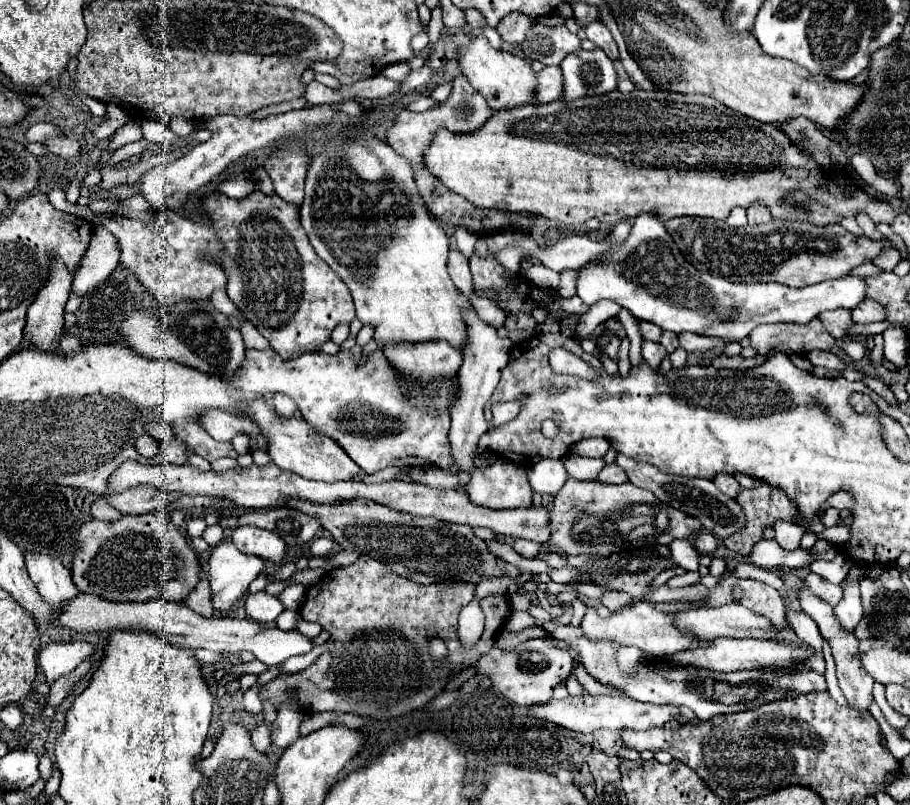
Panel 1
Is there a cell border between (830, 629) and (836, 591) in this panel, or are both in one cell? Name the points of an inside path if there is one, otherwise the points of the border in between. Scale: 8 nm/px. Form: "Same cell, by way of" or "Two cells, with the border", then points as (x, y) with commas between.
Two cells, with the border (804, 586), (807, 586), (817, 597), (819, 597), (819, 599), (822, 599), (825, 603), (828, 603), (832, 608), (834, 608)

